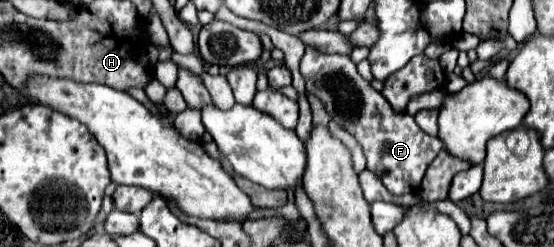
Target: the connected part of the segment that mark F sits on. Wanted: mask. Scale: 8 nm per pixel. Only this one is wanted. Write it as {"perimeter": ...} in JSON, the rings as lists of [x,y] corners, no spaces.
{"perimeter":[[[306,47],[304,57],[300,59],[300,71],[306,79],[306,89],[326,105],[332,121],[358,139],[368,159],[368,169],[382,179],[384,187],[392,195],[416,193],[428,165],[442,151],[442,141],[424,133],[412,115],[394,111],[384,95],[360,77],[356,63],[348,55],[320,55],[320,51]]]}

